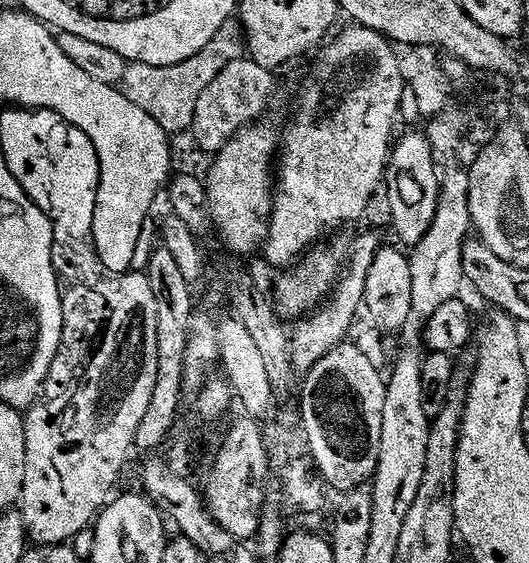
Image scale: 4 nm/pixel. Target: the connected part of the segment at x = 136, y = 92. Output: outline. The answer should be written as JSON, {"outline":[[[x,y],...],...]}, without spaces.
{"outline":[[[230,19],[223,23],[221,30],[211,39],[211,43],[207,43],[207,47],[203,47],[203,51],[191,55],[191,59],[183,63],[175,63],[171,67],[130,64],[125,70],[123,92],[125,96],[140,99],[142,102],[157,101],[157,106],[152,106],[151,112],[155,123],[159,123],[159,127],[163,127],[166,133],[176,135],[184,129],[186,132],[193,128],[199,95],[207,91],[215,75],[219,75],[219,71],[223,71],[227,63],[242,60],[246,53],[245,30],[241,28],[240,20]]]}

